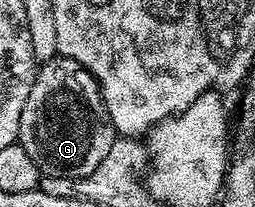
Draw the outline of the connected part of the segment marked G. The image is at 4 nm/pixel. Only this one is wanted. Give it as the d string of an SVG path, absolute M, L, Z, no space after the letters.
M58 55L41 64L35 70L32 93L28 93L28 101L24 101L24 113L20 113L20 129L18 130L18 144L28 151L43 176L68 177L69 179L83 179L104 161L108 149L112 149L112 141L116 132L108 109L102 100L102 90L98 88L98 81L94 74L80 61L72 61L68 57Z

